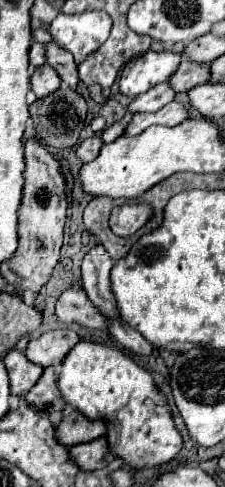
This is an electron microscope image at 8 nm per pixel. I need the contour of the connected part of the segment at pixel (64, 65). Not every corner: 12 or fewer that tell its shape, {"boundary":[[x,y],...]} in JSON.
{"boundary":[[53,41],[45,45],[47,65],[65,85],[79,83],[77,65]]}

